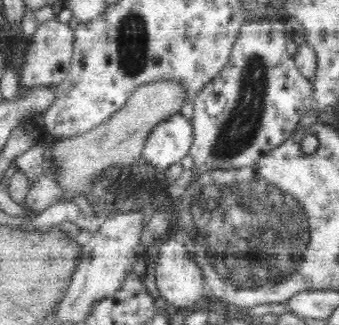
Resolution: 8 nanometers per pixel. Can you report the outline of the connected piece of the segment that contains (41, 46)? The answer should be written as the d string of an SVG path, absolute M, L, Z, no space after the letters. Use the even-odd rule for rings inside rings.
M56 17L37 25L32 36L32 42L27 42L23 62L19 64L20 84L24 88L40 88L40 86L55 86L67 78L72 62L74 31L68 23L62 23Z

